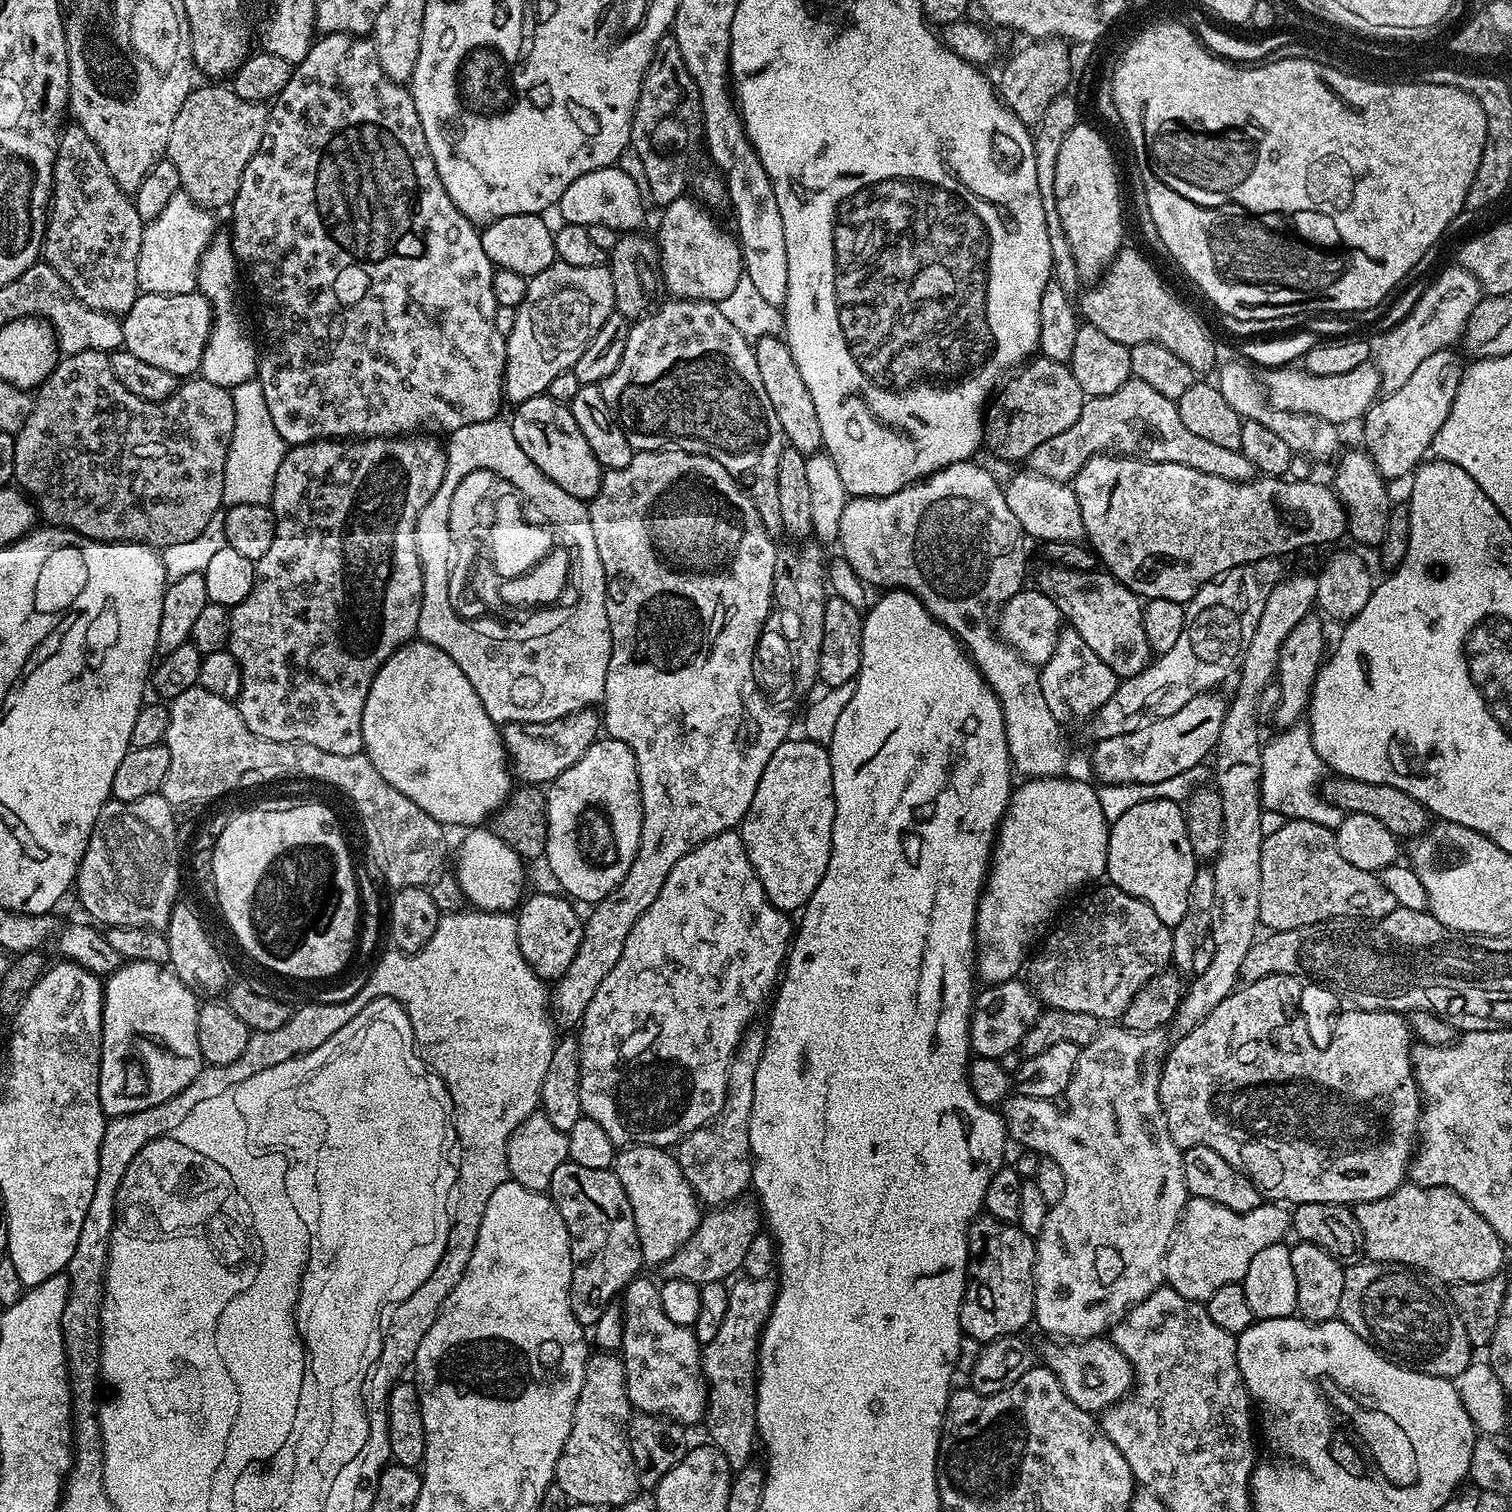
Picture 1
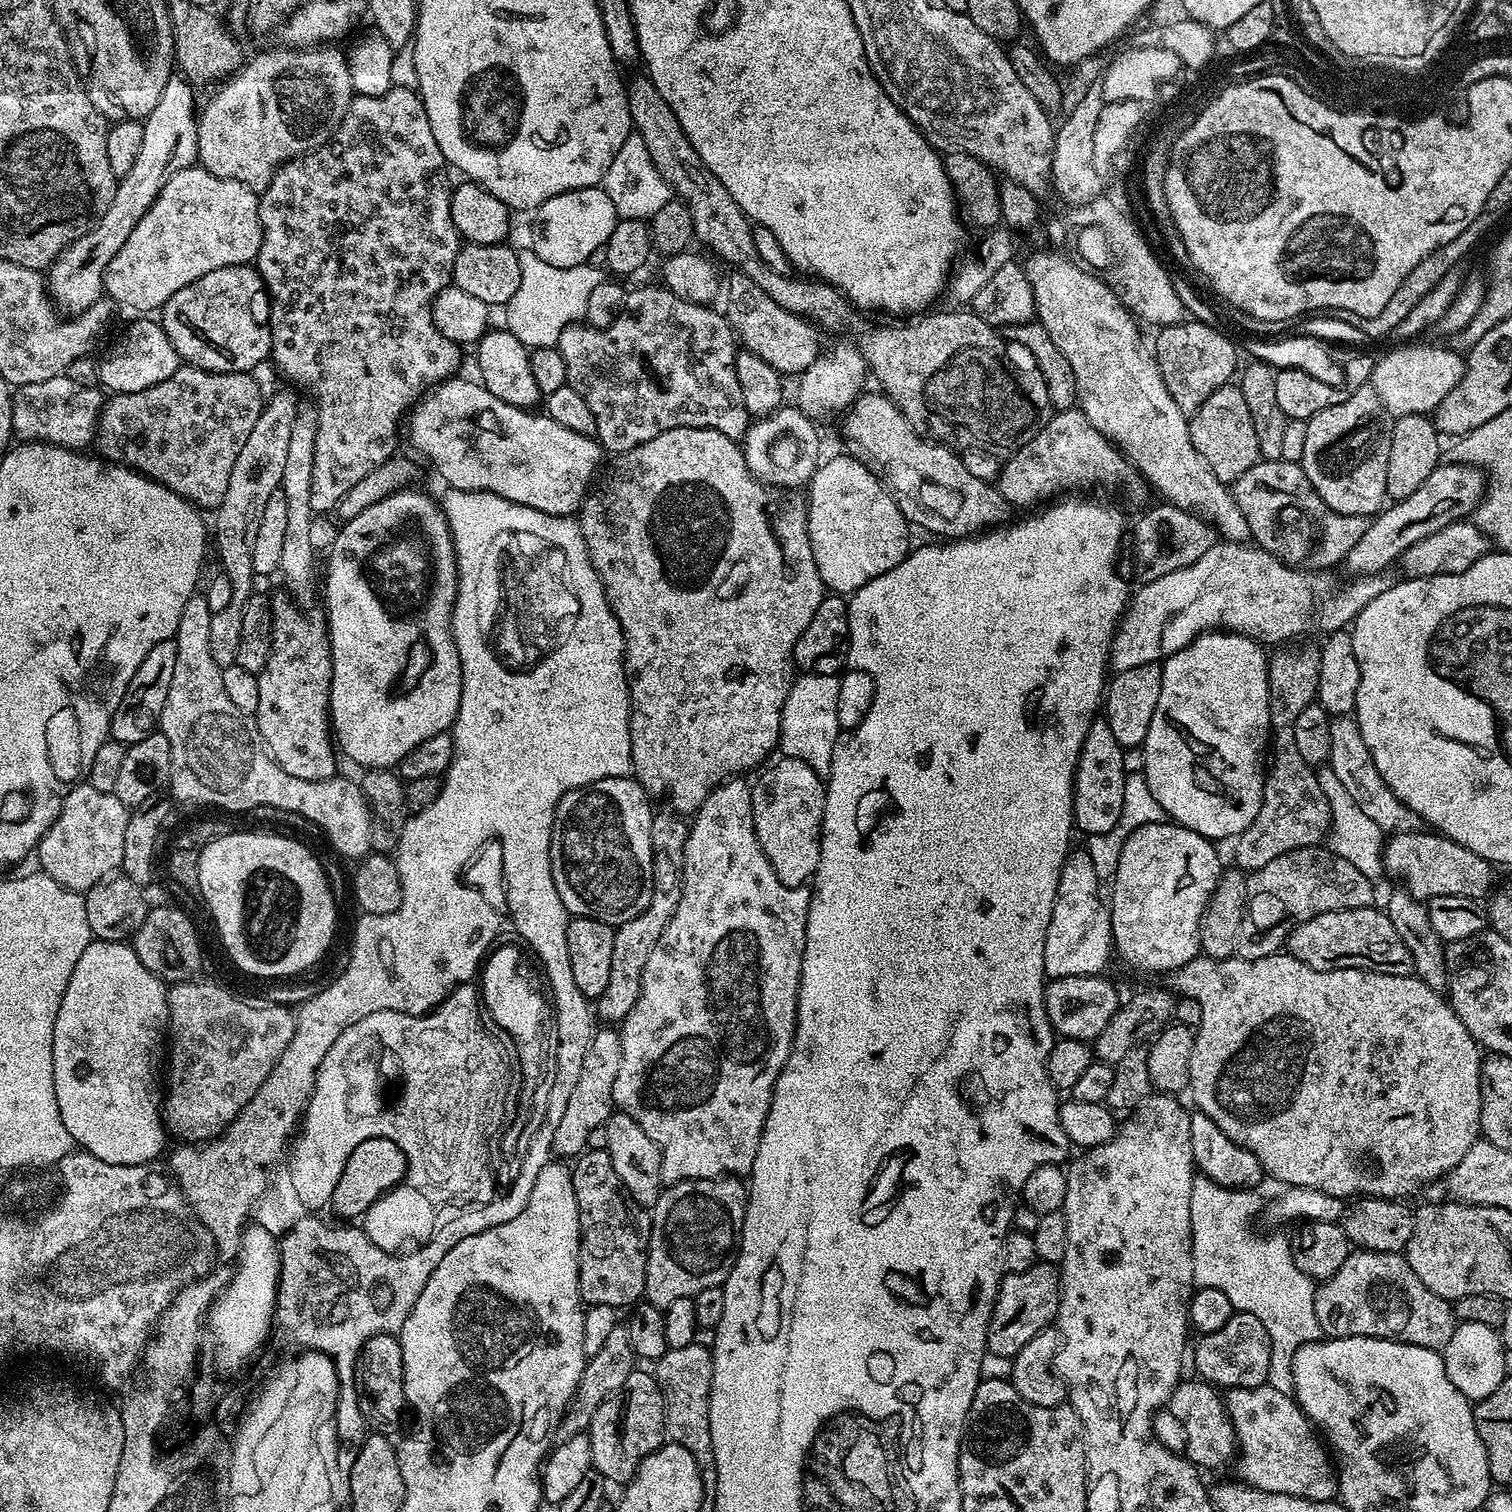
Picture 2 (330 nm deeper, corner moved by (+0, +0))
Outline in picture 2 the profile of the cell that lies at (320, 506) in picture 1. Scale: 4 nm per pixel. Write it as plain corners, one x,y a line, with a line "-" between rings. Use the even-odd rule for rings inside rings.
287,595
272,600
272,649
263,672
258,675
258,710
254,719
264,747
268,749
276,765
294,778
310,782
328,780
337,775
334,736
330,731
328,699
332,689
332,646
328,640
325,621
297,606

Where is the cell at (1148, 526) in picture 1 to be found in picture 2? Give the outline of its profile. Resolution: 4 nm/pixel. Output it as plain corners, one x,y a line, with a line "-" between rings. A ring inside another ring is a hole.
1079,407
1065,408
1049,418
1048,425
1033,440
1026,442
1026,446
1011,453
1003,461
999,476
995,478
994,483
1002,498
1010,506
1016,504
1040,506
1060,494
1055,492
1060,492
1063,488
1088,488
1091,484
1124,484
1125,490
1132,496
1140,496
1144,488
1146,489
1145,481
1137,475
1124,453
1092,425
1090,418
1086,418
1086,414
1080,411

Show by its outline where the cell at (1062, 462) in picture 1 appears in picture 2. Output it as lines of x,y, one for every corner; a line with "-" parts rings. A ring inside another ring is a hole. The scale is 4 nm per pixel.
1261,459
1246,474
1233,480
1232,496
1238,502
1238,510
1246,514
1246,522
1252,531
1251,539
1259,547
1265,548
1271,556
1276,556
1283,564
1291,564
1293,568
1313,570
1312,568
1332,568
1336,563
1347,561
1350,550
1366,534
1368,520
1362,516
1347,516
1335,512
1326,502
1322,502
1314,486
1306,478
1303,467
1283,459

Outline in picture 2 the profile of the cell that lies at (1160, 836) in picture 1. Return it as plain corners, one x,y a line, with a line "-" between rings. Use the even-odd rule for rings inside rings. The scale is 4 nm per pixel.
1164,822
1168,824
1144,824
1133,827
1126,838
1126,846
1122,846
1120,857
1118,858
1118,870
1116,876
1112,879
1114,886
1114,898
1112,899
1112,942
1115,953
1121,956
1128,963
1146,968
1148,970
1166,970
1172,972
1190,962
1196,956
1201,955
1200,950
1200,919
1206,910
1206,906
1210,902
1210,894
1215,890
1216,883
1220,881
1220,873
1222,865
1220,865
1220,856
1216,853
1217,845
1213,841
1208,840
1205,836
1199,836
1194,830
1183,828
1175,822

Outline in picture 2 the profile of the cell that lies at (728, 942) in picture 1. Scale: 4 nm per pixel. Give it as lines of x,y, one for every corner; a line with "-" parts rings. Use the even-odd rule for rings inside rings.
733,778
725,784
719,784
691,817
688,837
684,843
684,874
680,882
678,910
674,910
670,926
662,930
662,938
658,938
654,951
646,961
646,970
642,970
642,986
638,1002
634,1002
634,1010
626,1014
618,1028
622,1042
622,1062
618,1075
614,1077
612,1102
619,1111
634,1118
634,1122
638,1122
638,1126
642,1126
650,1138
654,1138
662,1154
660,1178
665,1185
677,1184
683,1180
713,1180
719,1176
744,1178
751,1173
766,1114
770,1110
774,1086
778,1082
778,1074
782,1074
786,1066
796,1033
796,999
802,974
802,954
806,946
806,914
812,893
804,886
791,888
778,882
778,874
774,874
756,837
752,789
749,781
744,780
747,779

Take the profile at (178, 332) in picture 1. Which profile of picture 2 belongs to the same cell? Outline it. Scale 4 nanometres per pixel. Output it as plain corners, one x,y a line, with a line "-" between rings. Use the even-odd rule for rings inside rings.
239,264
210,270
210,274
202,274
202,278
190,282
190,286
182,286
182,290
159,309
158,319
184,364
192,364
207,372
251,373
258,362
272,355
272,325
268,322
271,313
272,301
268,298
264,279
252,264

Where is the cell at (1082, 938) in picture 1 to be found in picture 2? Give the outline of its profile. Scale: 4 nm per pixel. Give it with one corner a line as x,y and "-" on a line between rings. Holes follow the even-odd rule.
1201,954
1190,962
1186,962
1184,966
1174,970
1169,978
1171,978
1171,989
1177,995
1194,998
1198,1002
1198,1006
1202,1006
1202,1022
1199,1028
1195,1029
1196,1041
1194,1042
1194,1050
1190,1054
1190,1070
1188,1071
1187,1091
1189,1093
1192,1092
1192,1100
1196,1103
1195,1107
1202,1114
1206,1114
1206,1118
1213,1120
1222,1129
1222,1134
1226,1134
1226,1138
1230,1138
1234,1142
1238,1142
1238,1146
1250,1150
1250,1154
1254,1154
1254,1158
1258,1158
1258,1162
1263,1166
1265,1173
1271,1179
1273,1176
1274,1179
1281,1180
1281,1185
1322,1190
1326,1194
1341,1198
1359,1198
1362,1196
1385,1196
1388,1200
1408,1198
1411,1192
1417,1191
1416,1193
1419,1193
1427,1188
1429,1184
1433,1184
1435,1180
1440,1179
1441,1176
1447,1176
1450,1170
1454,1170
1454,1166
1458,1166
1458,1162
1462,1162
1463,1156
1466,1155
1466,1150
1470,1150
1470,1146
1475,1144
1481,1135
1480,1065
1482,1063
1482,1049
1470,1034
1470,1030
1466,1030
1466,1026
1462,1026
1458,1014
1447,999
1430,986
1426,986
1426,982
1422,982
1416,975
1395,976
1394,974
1382,974
1381,972
1363,972
1361,968
1339,968
1329,972
1326,970
1314,970
1310,966
1306,966
1306,962
1298,962
1298,958
1287,954
1254,958
1253,960
1244,960
1237,955
1229,956
1227,960
1215,960

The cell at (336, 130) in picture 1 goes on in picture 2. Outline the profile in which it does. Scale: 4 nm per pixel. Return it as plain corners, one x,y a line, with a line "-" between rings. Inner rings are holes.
394,86
386,94
381,96
362,96
359,94
353,95
352,105
349,106
344,120
340,123
340,130
321,148
315,148
313,152
307,152
304,156
298,156
294,160
287,160
282,164
279,170
274,174
274,178
270,182
270,186
265,192
259,193
260,201
260,221
262,222
262,246
258,250
254,261
254,267
260,276
264,279
264,284
268,288
268,298
272,301
272,313
268,319
272,325
272,355
270,357
273,364
276,365
276,371
285,381
291,382
297,389
309,388
316,395
316,405
314,411
317,420
317,436
314,442
314,466
313,466
313,489
310,490
310,506
316,514
328,514
335,509
338,501
346,494
346,490
350,490
353,486
362,482
362,478
366,478
366,474
370,474
370,470
374,470
382,462
391,460
394,453
397,451
396,439
401,439
402,436
402,421
409,415
410,409
415,405
416,401
427,396
429,392
438,384
444,383
445,380
453,379
457,375
456,372
460,368
460,352
461,345
456,344
450,338
446,338
436,329
436,323
432,317
432,304
436,300
437,294
443,288
449,287
452,284
452,271
454,270
454,262
456,255
460,253
462,247
462,237
460,231
454,226
454,218
450,214
450,202
452,201
452,188
448,184
448,172
446,161
442,150
438,146
438,142
434,142
434,130
430,130
430,118
426,118
426,110
424,103
420,101
420,93
415,87
400,88

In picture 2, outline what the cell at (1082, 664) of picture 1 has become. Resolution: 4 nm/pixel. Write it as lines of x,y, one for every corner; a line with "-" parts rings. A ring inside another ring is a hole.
1107,719
1092,721
1082,742
1080,757
1072,778
1072,819
1075,827
1084,831
1085,837
1104,836
1126,815
1124,808
1124,747
1114,738

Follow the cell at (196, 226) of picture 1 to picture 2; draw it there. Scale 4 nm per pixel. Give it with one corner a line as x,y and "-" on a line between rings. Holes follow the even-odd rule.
193,166
174,174
174,178
162,186
162,194
154,206
146,210
142,222
138,222
130,238
126,238
126,246
114,254
106,268
104,291
117,305
133,308
136,314
152,314
163,308
171,296
178,294
182,286
190,286
190,282
202,278
202,274
210,274
210,270
222,266
252,264
261,246
262,222
257,193
242,182
218,178
202,167

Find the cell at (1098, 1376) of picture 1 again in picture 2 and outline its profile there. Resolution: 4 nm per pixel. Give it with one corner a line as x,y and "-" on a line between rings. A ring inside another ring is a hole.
1181,1379
1168,1399
1166,1408
1167,1411
1172,1411
1173,1418
1184,1427
1183,1451
1187,1459
1200,1470
1220,1468
1228,1459
1231,1461
1238,1452
1234,1426
1228,1417
1228,1405
1225,1397
1207,1380
1191,1379

